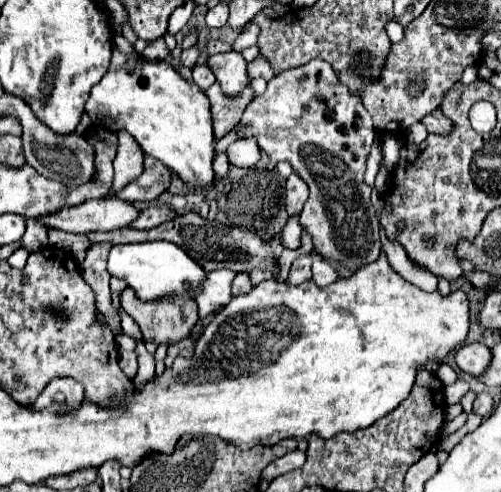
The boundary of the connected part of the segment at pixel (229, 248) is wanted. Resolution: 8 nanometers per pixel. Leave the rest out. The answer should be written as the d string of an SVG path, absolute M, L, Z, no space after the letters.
M184 213L174 217L172 221L150 229L150 231L138 231L138 229L116 229L116 231L92 231L88 235L92 243L102 243L102 241L112 241L112 243L142 243L142 241L156 241L156 239L168 239L170 243L178 245L184 249L204 271L216 271L216 269L230 269L234 273L250 273L252 269L266 269L274 277L278 277L280 267L274 259L272 247L262 241L256 233L244 231L238 227L228 227L210 219L200 217L198 213Z

